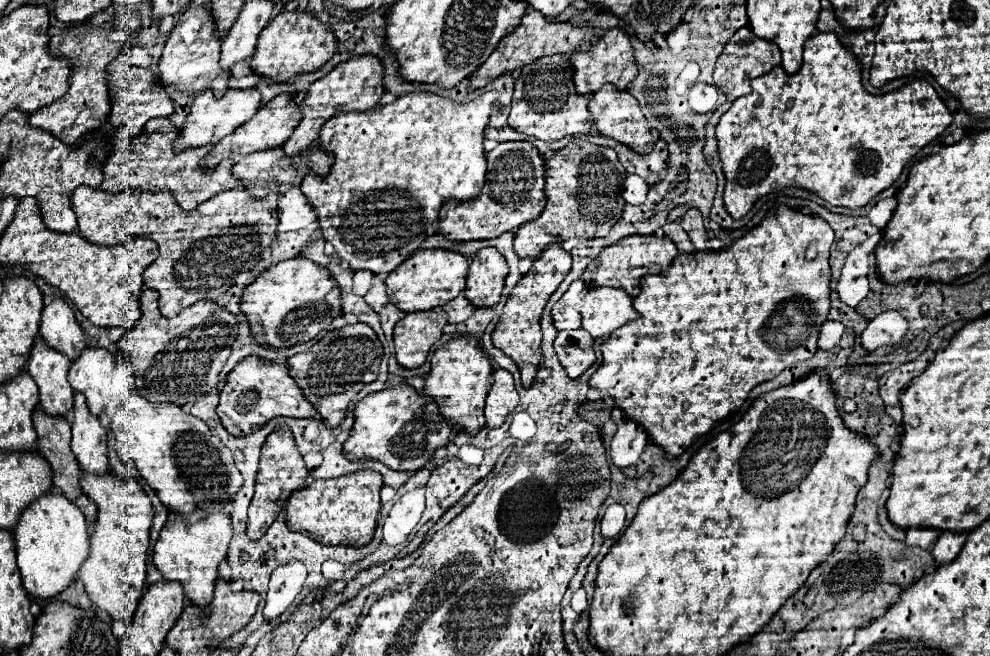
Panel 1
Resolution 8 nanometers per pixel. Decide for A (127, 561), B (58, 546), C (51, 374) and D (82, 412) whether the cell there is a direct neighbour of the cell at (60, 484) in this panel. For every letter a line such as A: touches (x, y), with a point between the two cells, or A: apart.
A: touches (88, 497)
B: touches (72, 502)
C: touches (52, 414)
D: touches (71, 446)

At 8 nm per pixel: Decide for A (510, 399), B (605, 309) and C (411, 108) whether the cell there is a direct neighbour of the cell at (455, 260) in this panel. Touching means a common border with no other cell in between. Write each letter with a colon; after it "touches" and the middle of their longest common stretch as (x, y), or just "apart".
A: apart
B: apart
C: touches (403, 260)

